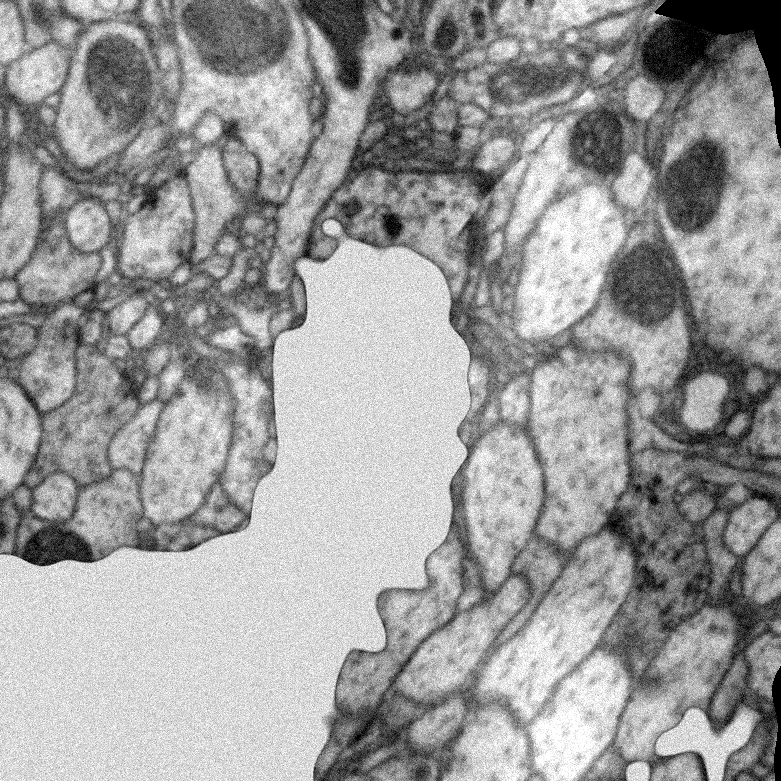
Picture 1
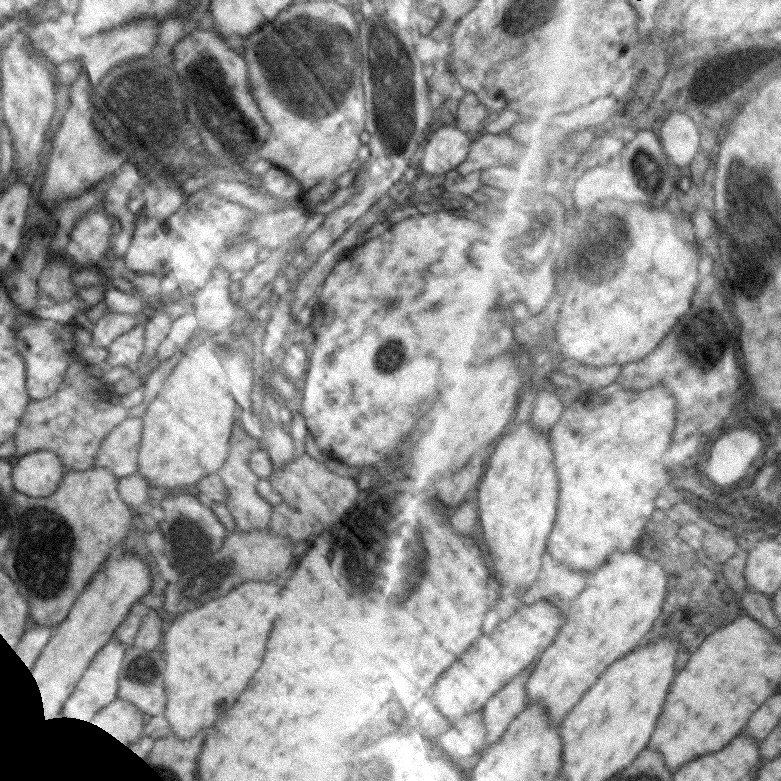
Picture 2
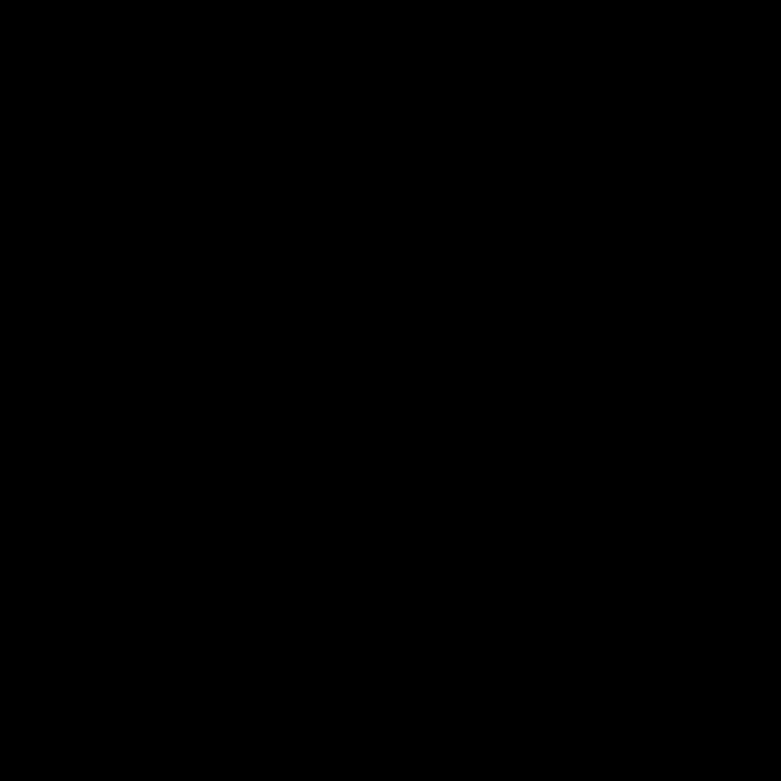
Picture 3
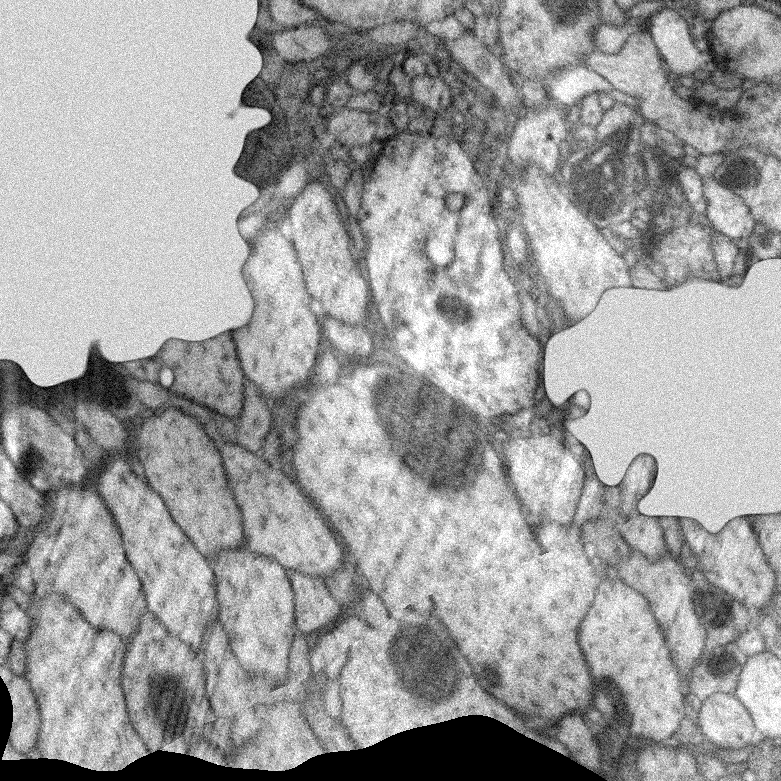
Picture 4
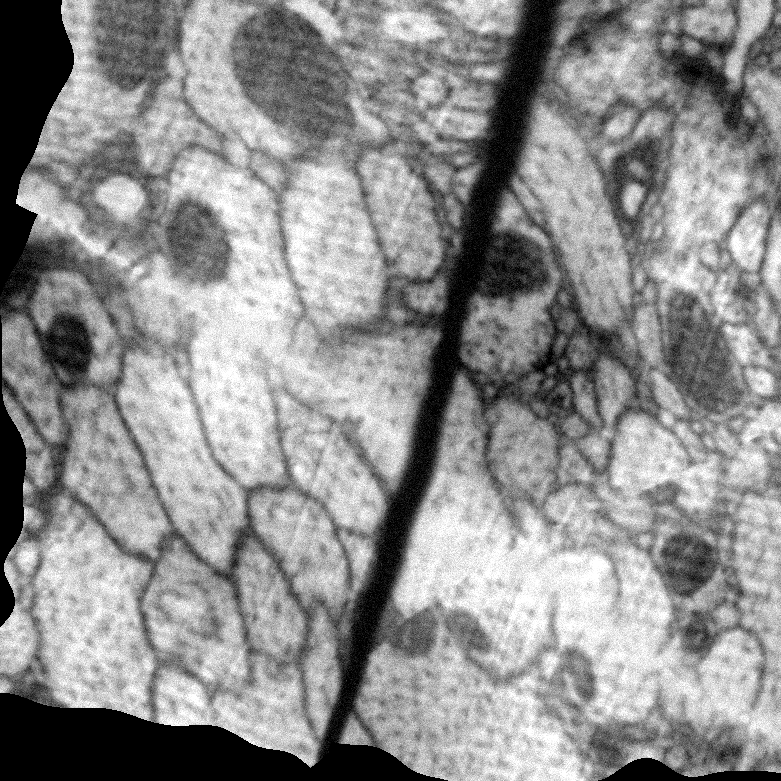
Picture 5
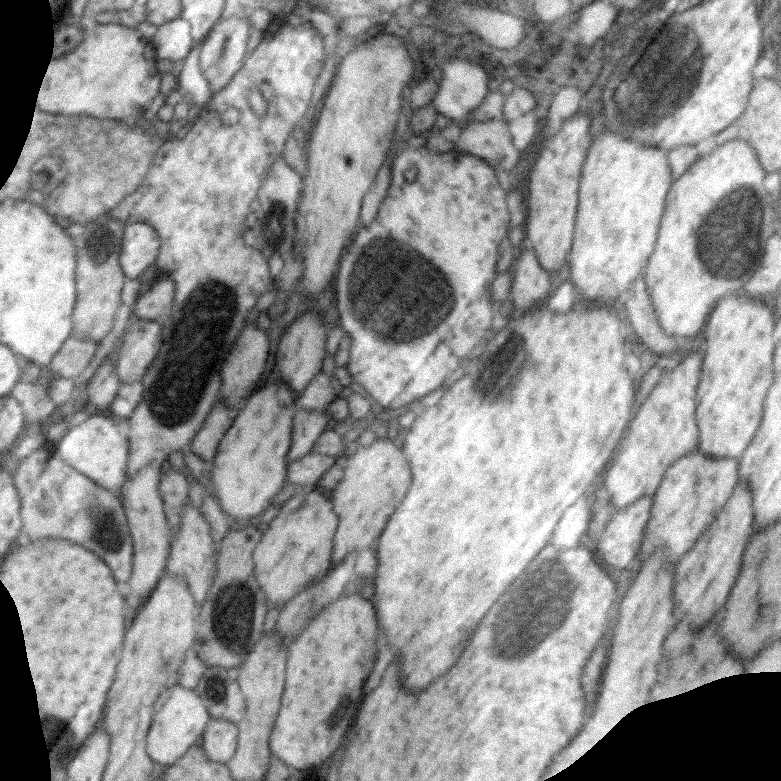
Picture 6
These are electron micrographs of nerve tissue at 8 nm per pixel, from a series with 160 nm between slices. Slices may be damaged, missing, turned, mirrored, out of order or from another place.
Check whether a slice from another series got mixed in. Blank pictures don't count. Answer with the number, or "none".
none

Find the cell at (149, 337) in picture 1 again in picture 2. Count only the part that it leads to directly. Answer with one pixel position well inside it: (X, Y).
(123, 353)

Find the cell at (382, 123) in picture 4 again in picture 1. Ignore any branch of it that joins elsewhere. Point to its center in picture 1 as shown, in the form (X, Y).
(495, 153)

